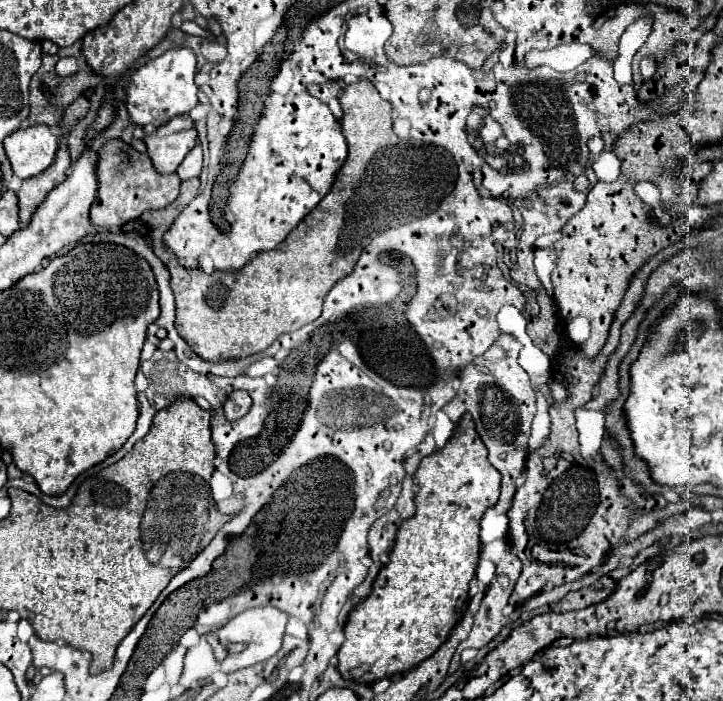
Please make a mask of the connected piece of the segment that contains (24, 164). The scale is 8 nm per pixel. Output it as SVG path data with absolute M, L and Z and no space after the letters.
M28 126L4 138L4 150L18 178L32 178L44 172L58 150L58 136L48 126Z

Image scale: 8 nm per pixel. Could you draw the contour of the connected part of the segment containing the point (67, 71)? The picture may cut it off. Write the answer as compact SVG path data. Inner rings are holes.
M68 56L68 58L60 58L58 64L56 64L56 72L58 72L58 76L70 76L70 74L74 74L76 70L78 70L78 60L72 58L72 56Z

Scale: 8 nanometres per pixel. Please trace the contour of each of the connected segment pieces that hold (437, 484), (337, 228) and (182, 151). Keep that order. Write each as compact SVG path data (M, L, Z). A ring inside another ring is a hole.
M466 412L446 446L422 458L416 470L416 512L400 524L390 560L378 572L370 596L364 598L348 616L344 626L346 640L338 650L338 670L346 680L372 684L378 678L406 672L432 656L434 650L446 642L452 628L464 614L468 582L476 574L480 558L480 520L500 496L500 478L500 472L488 460L488 450L474 428L472 416Z
M360 78L356 84L348 84L340 94L342 106L342 134L348 145L348 158L336 174L332 190L316 204L316 208L296 226L284 242L280 242L270 252L260 252L244 268L234 272L212 272L206 274L200 268L186 268L180 264L176 254L164 244L164 234L172 226L180 210L198 196L198 178L184 180L178 198L162 208L148 210L140 216L144 224L152 228L152 246L158 258L168 266L172 274L172 292L176 296L176 330L192 346L192 350L210 362L220 362L226 358L236 358L236 344L272 344L280 336L280 314L296 314L296 308L322 308L324 296L330 288L342 280L358 262L360 252L372 240L372 236L394 224L402 206L408 202L408 194L414 190L418 194L438 196L444 184L440 180L438 168L434 166L434 150L416 148L410 140L402 140L392 130L392 104L380 98L378 90L368 78Z
M188 114L176 116L144 138L154 168L160 174L176 172L184 156L196 146L198 132Z

